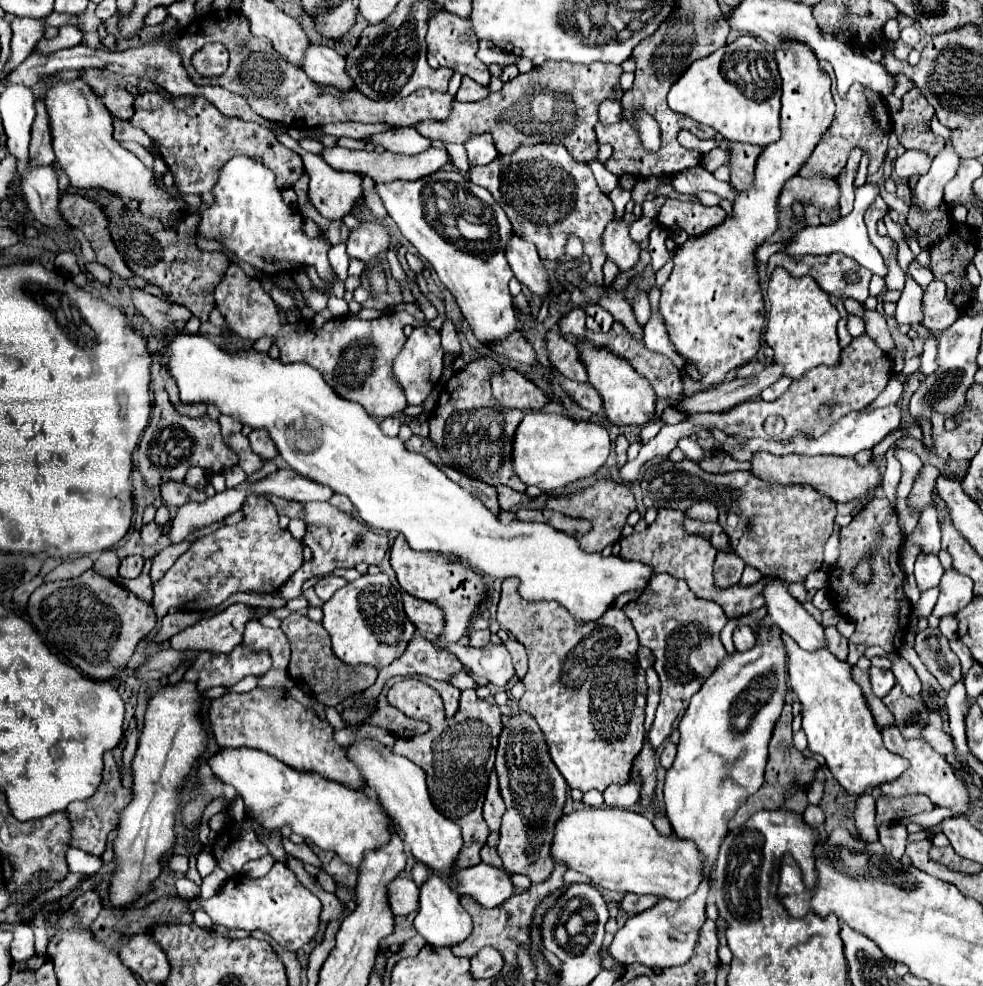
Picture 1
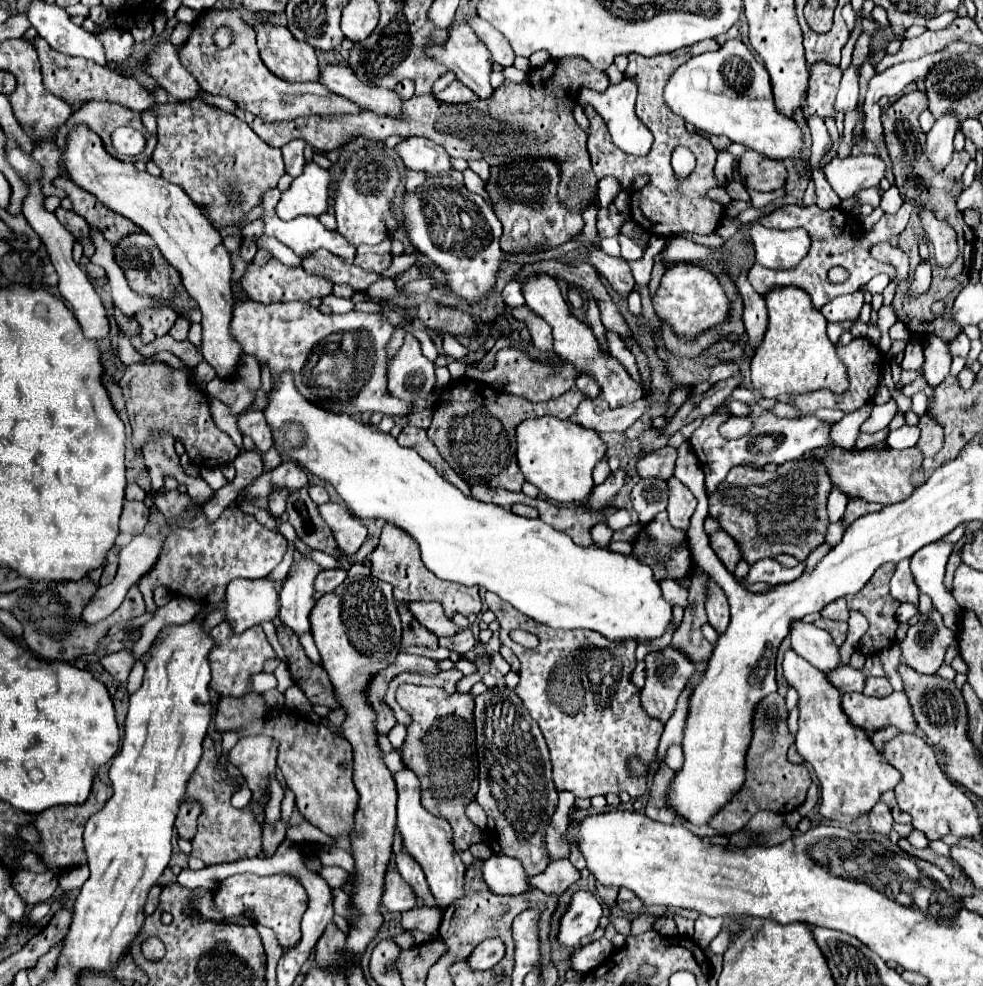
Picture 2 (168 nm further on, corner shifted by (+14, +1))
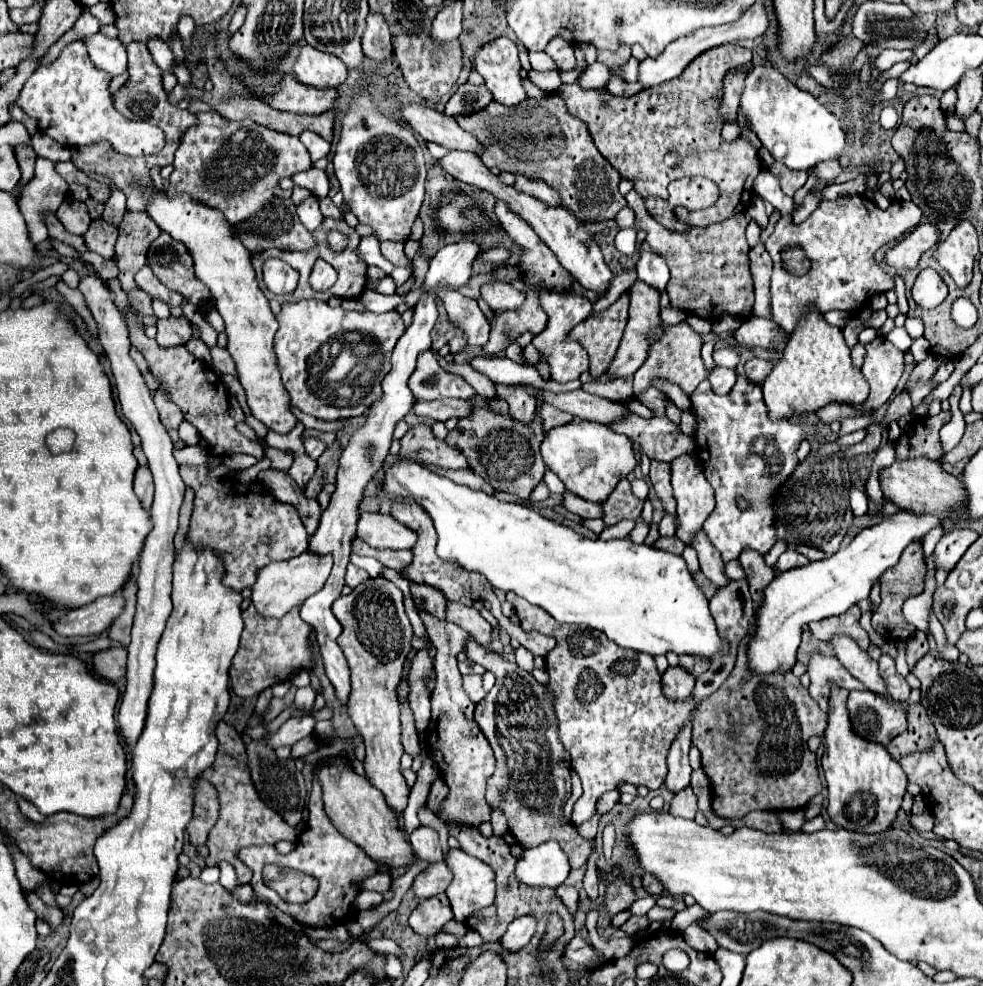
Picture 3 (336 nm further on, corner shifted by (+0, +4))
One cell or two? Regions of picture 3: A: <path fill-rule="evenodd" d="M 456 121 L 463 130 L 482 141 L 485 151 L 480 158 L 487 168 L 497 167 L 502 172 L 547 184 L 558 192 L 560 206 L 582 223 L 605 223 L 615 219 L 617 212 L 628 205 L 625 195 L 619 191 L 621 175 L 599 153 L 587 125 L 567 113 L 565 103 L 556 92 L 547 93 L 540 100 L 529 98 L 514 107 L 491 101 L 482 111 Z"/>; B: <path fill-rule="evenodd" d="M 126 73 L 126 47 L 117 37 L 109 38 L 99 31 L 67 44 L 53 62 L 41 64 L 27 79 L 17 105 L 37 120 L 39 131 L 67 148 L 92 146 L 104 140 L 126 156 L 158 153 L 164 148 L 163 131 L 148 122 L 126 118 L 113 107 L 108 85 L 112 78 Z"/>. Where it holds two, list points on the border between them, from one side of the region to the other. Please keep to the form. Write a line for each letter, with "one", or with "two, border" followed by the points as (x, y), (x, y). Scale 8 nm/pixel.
A: one
B: two, border (84, 38), (88, 58), (91, 63), (111, 78)

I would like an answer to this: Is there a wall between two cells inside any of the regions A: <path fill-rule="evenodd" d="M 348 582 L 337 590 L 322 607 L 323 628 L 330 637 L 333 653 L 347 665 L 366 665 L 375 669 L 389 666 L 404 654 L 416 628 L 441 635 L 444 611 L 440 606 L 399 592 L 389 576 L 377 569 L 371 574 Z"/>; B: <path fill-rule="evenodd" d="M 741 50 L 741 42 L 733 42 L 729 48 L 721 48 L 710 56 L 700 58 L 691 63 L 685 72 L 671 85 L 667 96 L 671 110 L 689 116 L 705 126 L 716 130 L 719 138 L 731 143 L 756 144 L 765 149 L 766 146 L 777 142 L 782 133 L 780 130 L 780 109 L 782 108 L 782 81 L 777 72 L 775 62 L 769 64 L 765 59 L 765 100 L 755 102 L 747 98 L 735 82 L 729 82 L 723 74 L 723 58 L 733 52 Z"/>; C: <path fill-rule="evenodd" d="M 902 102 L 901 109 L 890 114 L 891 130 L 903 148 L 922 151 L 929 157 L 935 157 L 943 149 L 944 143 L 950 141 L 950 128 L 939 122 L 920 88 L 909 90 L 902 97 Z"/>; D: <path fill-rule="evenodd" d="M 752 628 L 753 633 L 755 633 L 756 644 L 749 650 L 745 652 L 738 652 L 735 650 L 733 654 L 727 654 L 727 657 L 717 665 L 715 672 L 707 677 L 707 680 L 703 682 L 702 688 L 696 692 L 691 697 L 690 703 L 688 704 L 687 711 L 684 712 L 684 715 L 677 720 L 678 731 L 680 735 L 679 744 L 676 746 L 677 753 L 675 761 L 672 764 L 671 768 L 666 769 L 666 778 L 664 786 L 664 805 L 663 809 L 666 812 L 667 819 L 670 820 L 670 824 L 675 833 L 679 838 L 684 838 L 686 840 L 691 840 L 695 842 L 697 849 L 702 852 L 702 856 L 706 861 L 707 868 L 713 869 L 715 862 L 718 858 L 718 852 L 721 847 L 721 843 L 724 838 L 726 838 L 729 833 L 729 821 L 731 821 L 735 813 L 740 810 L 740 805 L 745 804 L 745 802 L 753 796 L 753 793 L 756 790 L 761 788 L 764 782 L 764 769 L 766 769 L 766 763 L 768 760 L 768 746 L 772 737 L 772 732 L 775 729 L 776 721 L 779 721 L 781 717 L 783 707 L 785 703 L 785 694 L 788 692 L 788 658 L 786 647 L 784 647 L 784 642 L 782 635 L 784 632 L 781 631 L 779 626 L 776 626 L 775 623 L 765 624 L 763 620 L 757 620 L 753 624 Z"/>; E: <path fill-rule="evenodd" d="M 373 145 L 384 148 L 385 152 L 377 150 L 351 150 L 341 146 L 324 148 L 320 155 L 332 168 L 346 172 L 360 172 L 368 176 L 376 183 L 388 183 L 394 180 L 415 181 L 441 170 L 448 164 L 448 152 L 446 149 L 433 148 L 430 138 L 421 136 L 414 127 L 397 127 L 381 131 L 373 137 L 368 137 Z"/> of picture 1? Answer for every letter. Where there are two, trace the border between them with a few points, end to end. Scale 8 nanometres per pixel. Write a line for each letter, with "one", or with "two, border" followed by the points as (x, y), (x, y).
A: two, border (403, 592), (401, 594), (403, 611), (415, 628)
B: one
C: two, border (934, 114), (929, 120), (929, 127), (945, 141)
D: one
E: two, border (432, 147), (412, 155), (385, 150)

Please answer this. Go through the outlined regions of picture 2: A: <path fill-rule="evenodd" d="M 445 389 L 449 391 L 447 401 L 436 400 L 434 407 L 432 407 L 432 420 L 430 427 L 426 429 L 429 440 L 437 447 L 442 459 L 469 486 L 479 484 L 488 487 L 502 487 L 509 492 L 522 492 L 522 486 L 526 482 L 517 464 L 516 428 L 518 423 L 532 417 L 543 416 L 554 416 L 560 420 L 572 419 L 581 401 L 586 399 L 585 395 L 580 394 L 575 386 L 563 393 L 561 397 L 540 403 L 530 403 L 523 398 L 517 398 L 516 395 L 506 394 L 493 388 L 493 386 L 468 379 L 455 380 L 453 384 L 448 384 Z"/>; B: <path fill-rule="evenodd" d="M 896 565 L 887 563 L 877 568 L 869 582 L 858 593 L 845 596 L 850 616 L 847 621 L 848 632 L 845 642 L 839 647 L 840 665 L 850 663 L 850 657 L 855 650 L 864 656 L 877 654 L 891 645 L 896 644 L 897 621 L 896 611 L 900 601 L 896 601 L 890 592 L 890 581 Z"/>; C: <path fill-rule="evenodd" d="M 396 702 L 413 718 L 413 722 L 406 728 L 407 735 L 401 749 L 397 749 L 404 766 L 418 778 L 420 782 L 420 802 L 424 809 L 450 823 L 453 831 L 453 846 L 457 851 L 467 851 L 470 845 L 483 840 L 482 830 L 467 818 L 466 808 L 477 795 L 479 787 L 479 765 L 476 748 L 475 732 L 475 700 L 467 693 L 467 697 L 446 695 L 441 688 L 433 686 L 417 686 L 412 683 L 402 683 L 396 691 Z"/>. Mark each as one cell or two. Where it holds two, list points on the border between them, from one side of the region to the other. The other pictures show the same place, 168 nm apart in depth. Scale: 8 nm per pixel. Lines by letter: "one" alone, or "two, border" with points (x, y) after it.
A: one
B: two, border (850, 611), (856, 610), (860, 612), (867, 621), (866, 630), (859, 637), (858, 649)
C: one

